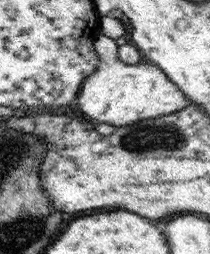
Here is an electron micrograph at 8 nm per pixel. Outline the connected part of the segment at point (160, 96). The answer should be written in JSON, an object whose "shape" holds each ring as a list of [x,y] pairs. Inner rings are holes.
{"shape":[[[106,35],[98,37],[96,51],[100,64],[78,93],[78,105],[88,117],[106,123],[108,127],[124,127],[137,121],[168,116],[191,105],[190,98],[182,94],[181,88],[156,65],[138,63],[130,65],[120,57],[120,42]]]}

